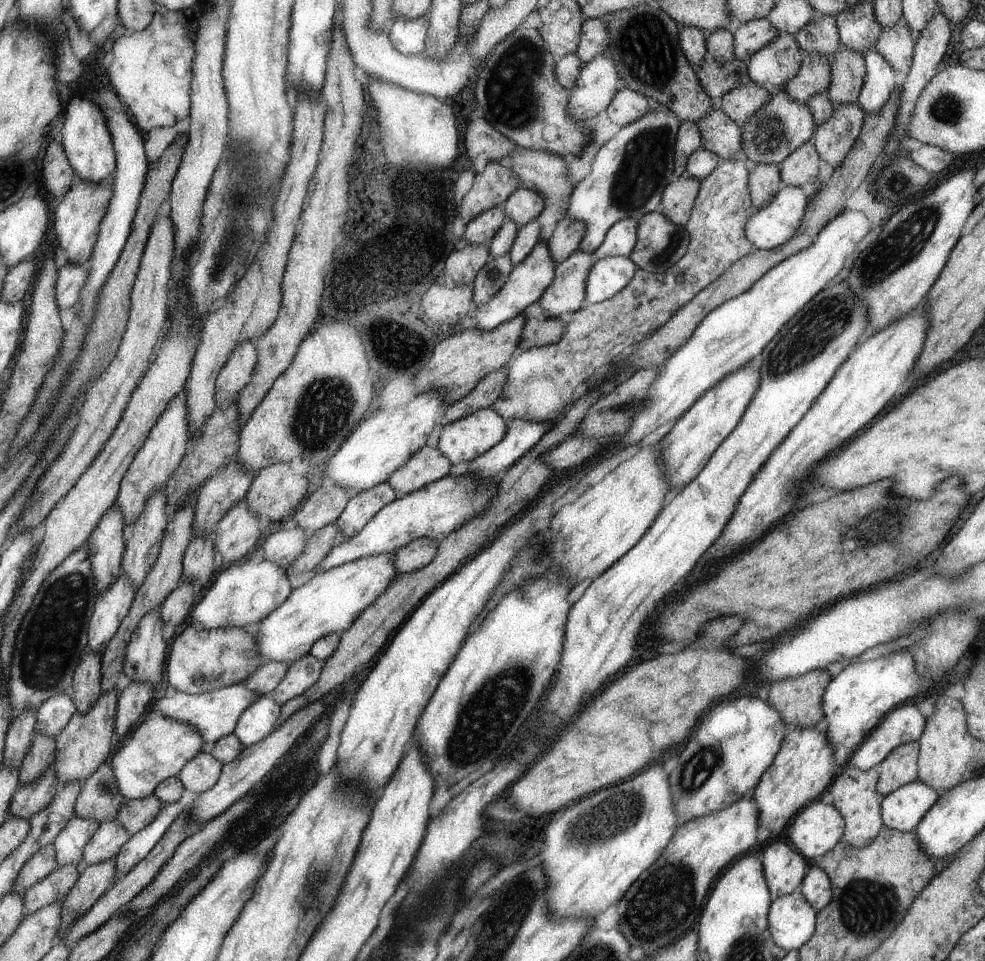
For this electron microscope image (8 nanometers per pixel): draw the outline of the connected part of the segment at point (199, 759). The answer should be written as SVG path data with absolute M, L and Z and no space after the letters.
M209 750L200 752L179 772L178 778L186 790L202 794L218 782L222 765Z

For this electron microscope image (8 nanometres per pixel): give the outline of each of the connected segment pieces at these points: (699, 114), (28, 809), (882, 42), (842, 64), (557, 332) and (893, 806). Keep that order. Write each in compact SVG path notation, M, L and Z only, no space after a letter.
M650 4L630 8L628 12L616 11L613 14L612 20L606 18L606 22L610 22L608 26L610 26L610 34L612 34L608 54L616 56L613 59L616 60L624 86L643 94L654 103L666 105L676 112L682 121L697 123L711 112L713 106L718 106L718 103L712 100L708 92L705 91L696 70L691 67L691 63L687 60L679 40L680 25L671 16L668 16L667 12L664 12L657 5Z
M54 765L36 782L21 785L12 797L9 816L30 820L35 813L44 810L62 790L54 772Z
M903 18L884 30L874 50L891 64L895 72L908 74L913 65L913 52L918 38L905 25Z
M844 47L839 48L830 60L832 84L826 95L833 104L833 108L845 104L858 104L867 76L863 54Z
M528 318L521 337L520 350L556 344L565 335L566 330L565 322L559 318L546 318L542 321Z
M918 780L897 788L883 800L883 819L888 829L914 831L938 797L935 788Z

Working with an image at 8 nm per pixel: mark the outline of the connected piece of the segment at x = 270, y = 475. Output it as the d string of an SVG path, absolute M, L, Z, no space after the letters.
M272 463L270 467L263 468L252 479L250 490L243 500L247 509L258 516L264 524L280 522L286 516L293 516L302 504L302 498L308 492L308 480L296 476L288 463Z

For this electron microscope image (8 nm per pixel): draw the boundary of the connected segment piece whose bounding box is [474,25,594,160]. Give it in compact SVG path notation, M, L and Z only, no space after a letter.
M520 25L492 48L492 52L478 71L474 96L484 112L484 119L518 147L549 152L570 160L575 156L581 156L584 148L593 140L593 126L588 122L582 125L569 113L571 89L564 88L557 80L556 62L558 60L549 51L547 42L540 36L540 32Z

